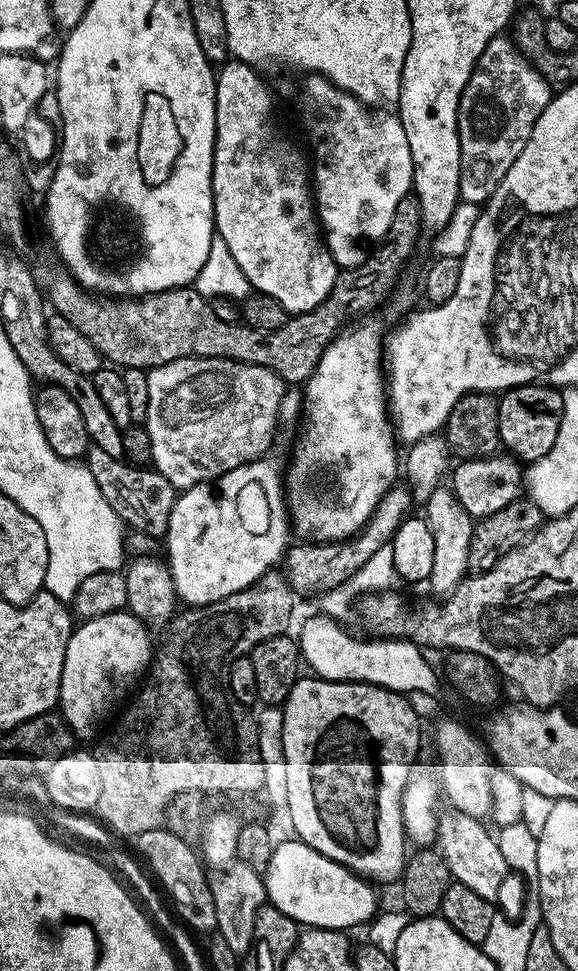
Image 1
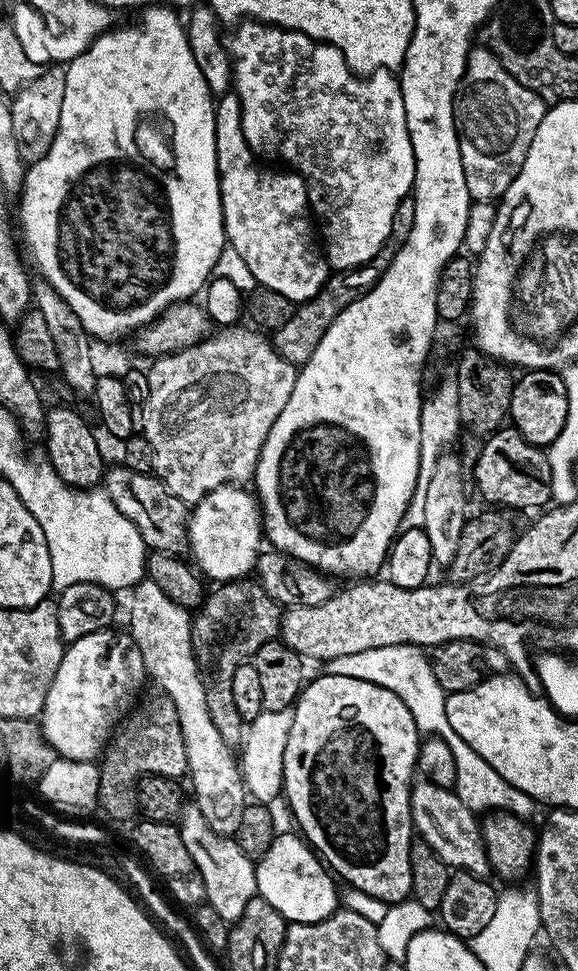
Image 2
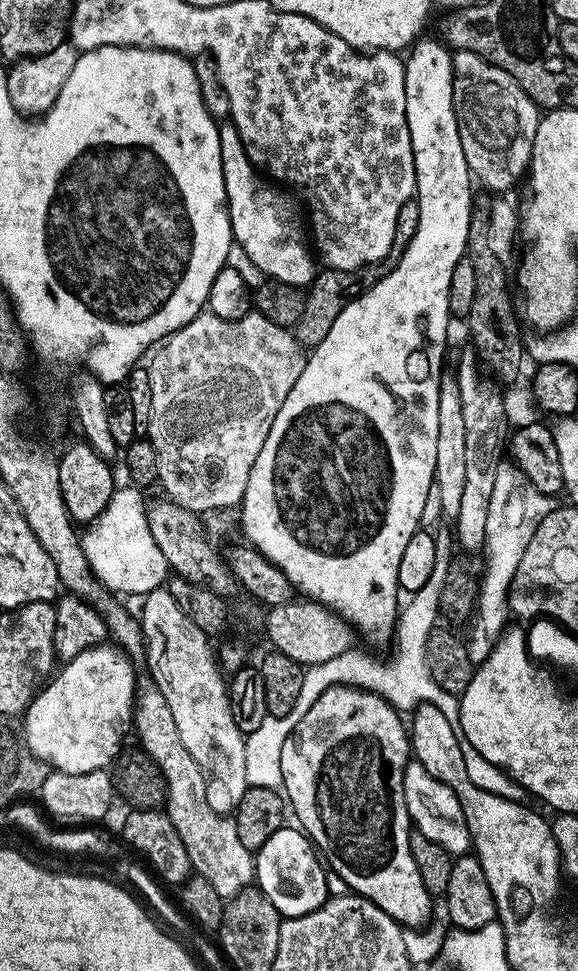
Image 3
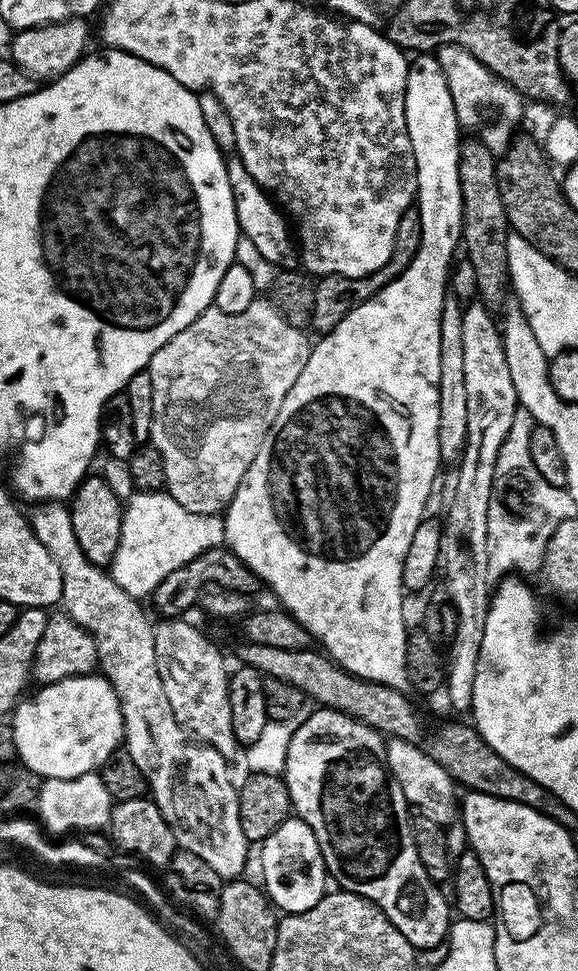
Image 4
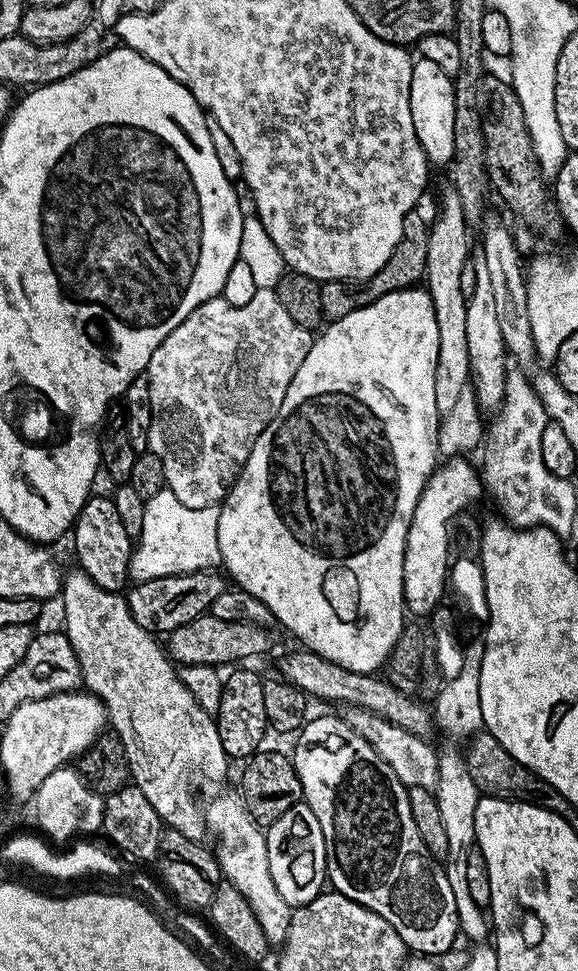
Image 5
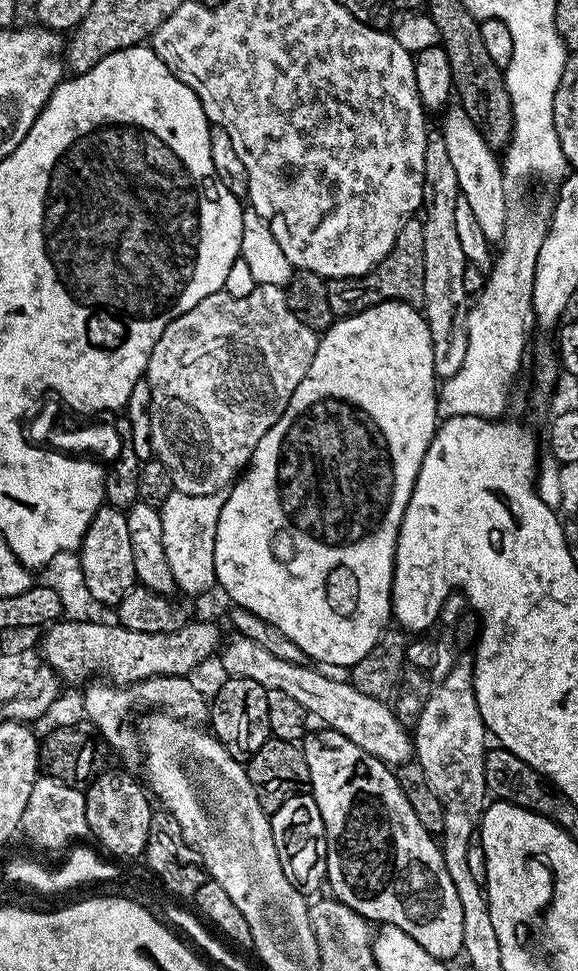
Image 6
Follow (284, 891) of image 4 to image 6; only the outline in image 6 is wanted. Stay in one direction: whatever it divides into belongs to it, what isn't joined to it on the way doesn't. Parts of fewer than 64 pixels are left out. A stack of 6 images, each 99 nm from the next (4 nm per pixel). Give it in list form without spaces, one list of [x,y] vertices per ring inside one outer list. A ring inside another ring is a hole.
[[[311,794],[291,796],[278,810],[271,813],[272,837],[278,850],[278,862],[282,862],[282,870],[286,870],[286,878],[294,887],[305,894],[316,892],[325,883],[328,875],[328,843],[326,842],[326,826],[322,822],[322,814],[318,814],[318,802],[314,802]]]

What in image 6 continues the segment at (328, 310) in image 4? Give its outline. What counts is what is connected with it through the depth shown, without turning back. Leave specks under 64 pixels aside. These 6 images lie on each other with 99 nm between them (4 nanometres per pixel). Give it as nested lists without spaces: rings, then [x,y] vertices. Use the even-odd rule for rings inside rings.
[[[409,218],[398,230],[394,246],[378,266],[374,266],[365,276],[353,276],[346,280],[328,280],[326,295],[330,310],[336,318],[353,316],[367,308],[378,306],[387,300],[401,300],[404,304],[423,305],[424,279],[426,278],[426,261],[422,258],[424,221],[420,218]]]

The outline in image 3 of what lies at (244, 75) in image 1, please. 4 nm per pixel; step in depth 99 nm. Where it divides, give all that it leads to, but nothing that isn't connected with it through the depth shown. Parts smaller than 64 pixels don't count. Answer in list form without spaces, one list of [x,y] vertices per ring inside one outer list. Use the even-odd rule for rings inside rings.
[[[231,122],[221,123],[219,129],[222,178],[226,186],[233,241],[239,248],[246,250],[250,262],[254,262],[254,266],[258,266],[258,270],[269,281],[307,289],[316,277],[318,264],[306,239],[305,229],[304,232],[300,229],[302,208],[297,197],[291,191],[277,186],[271,179],[265,178],[252,165],[242,146],[238,130]]]

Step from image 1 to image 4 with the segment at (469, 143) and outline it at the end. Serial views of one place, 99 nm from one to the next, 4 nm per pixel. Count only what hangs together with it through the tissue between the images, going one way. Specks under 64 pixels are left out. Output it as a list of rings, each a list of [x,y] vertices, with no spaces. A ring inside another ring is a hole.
[[[447,44],[437,48],[434,55],[442,66],[442,74],[446,74],[448,79],[450,98],[454,102],[456,121],[461,129],[484,143],[492,153],[503,154],[517,135],[516,127],[524,116],[525,101],[520,93],[515,92],[505,80],[498,78],[462,46]]]

